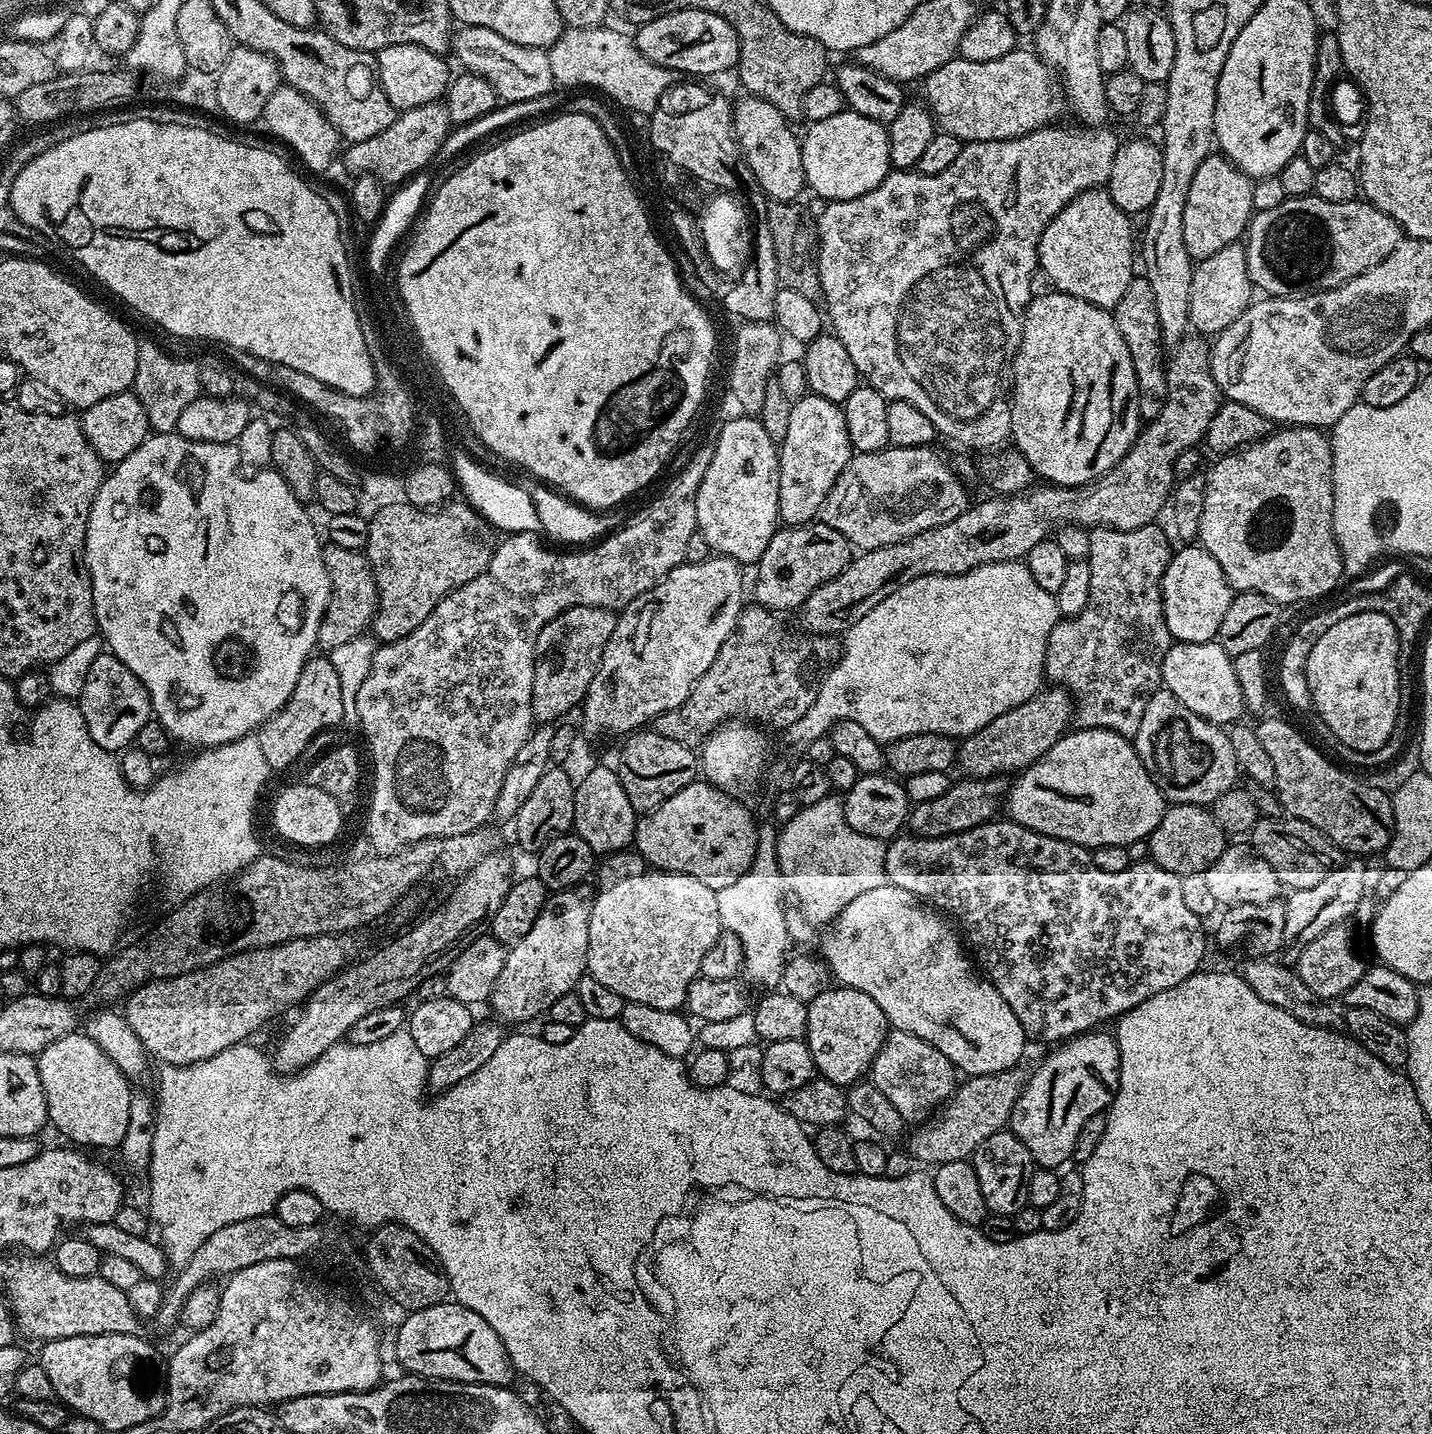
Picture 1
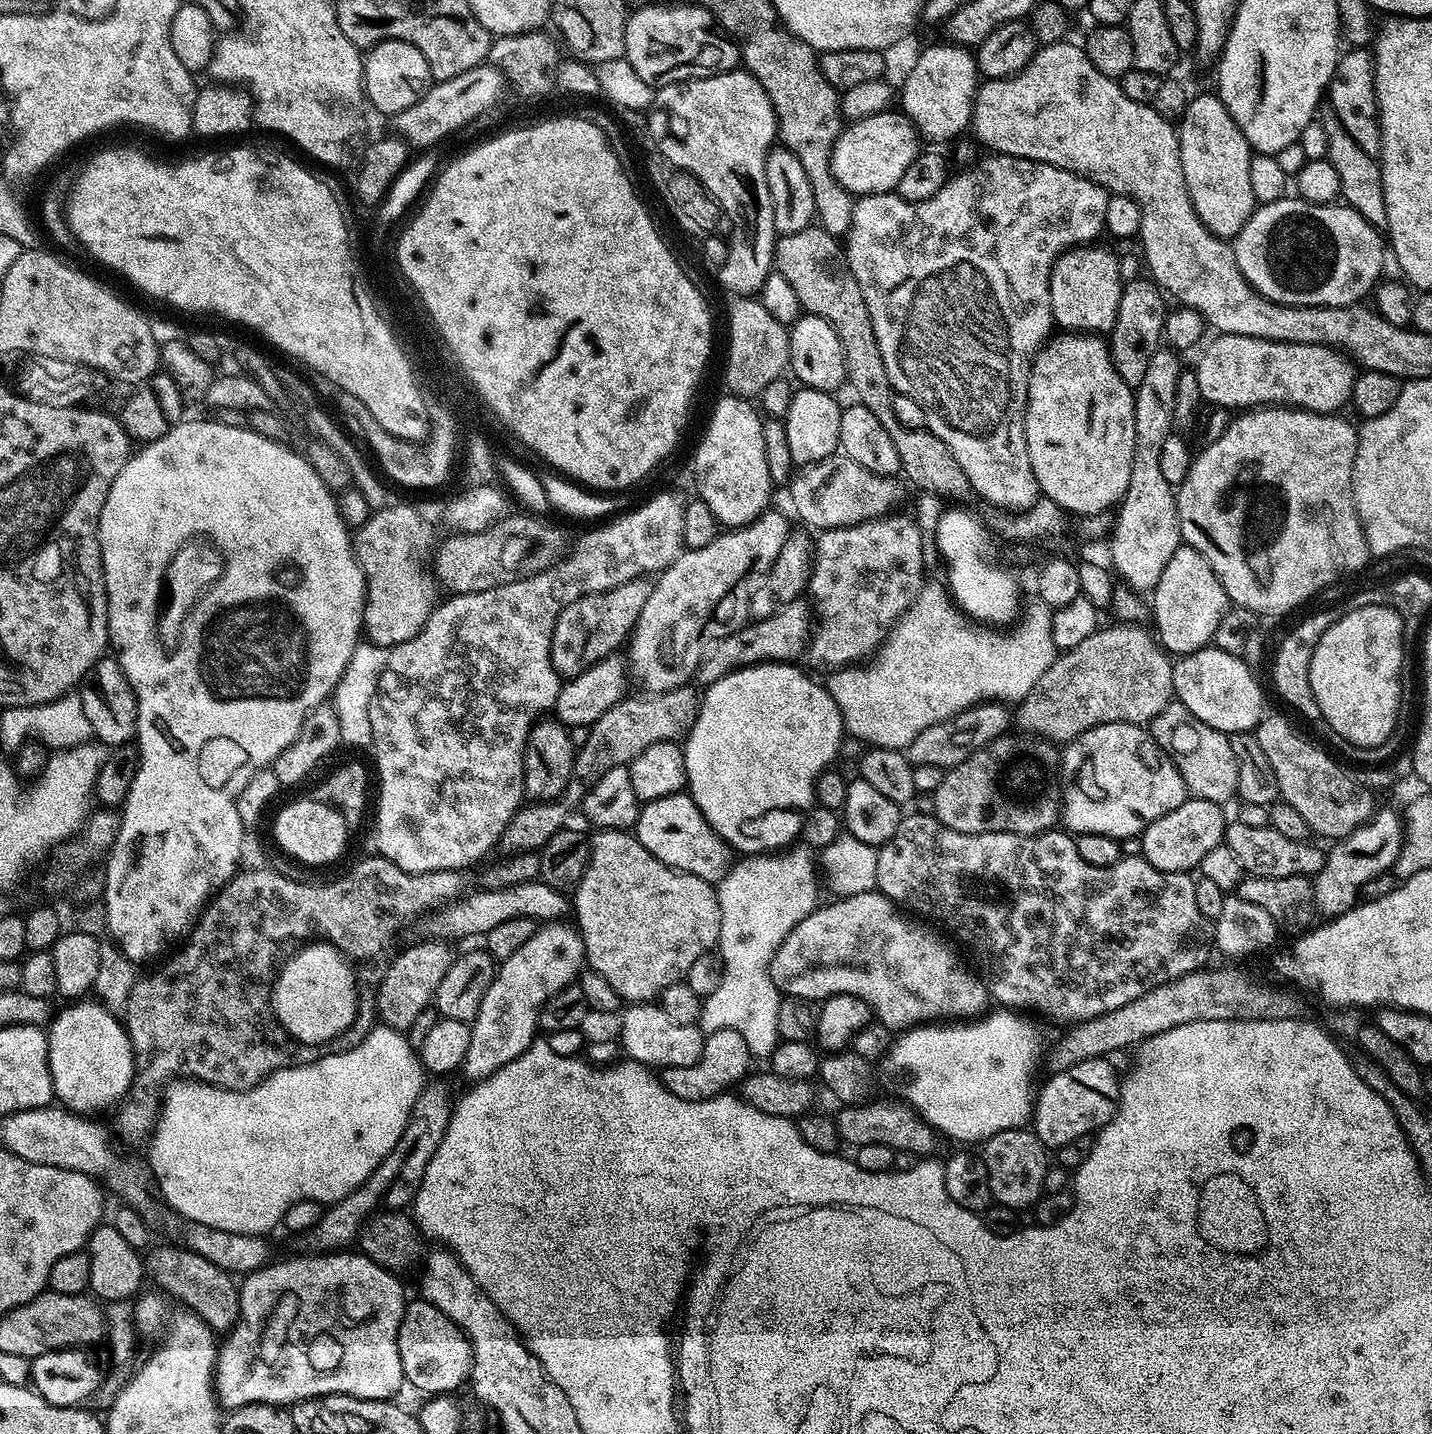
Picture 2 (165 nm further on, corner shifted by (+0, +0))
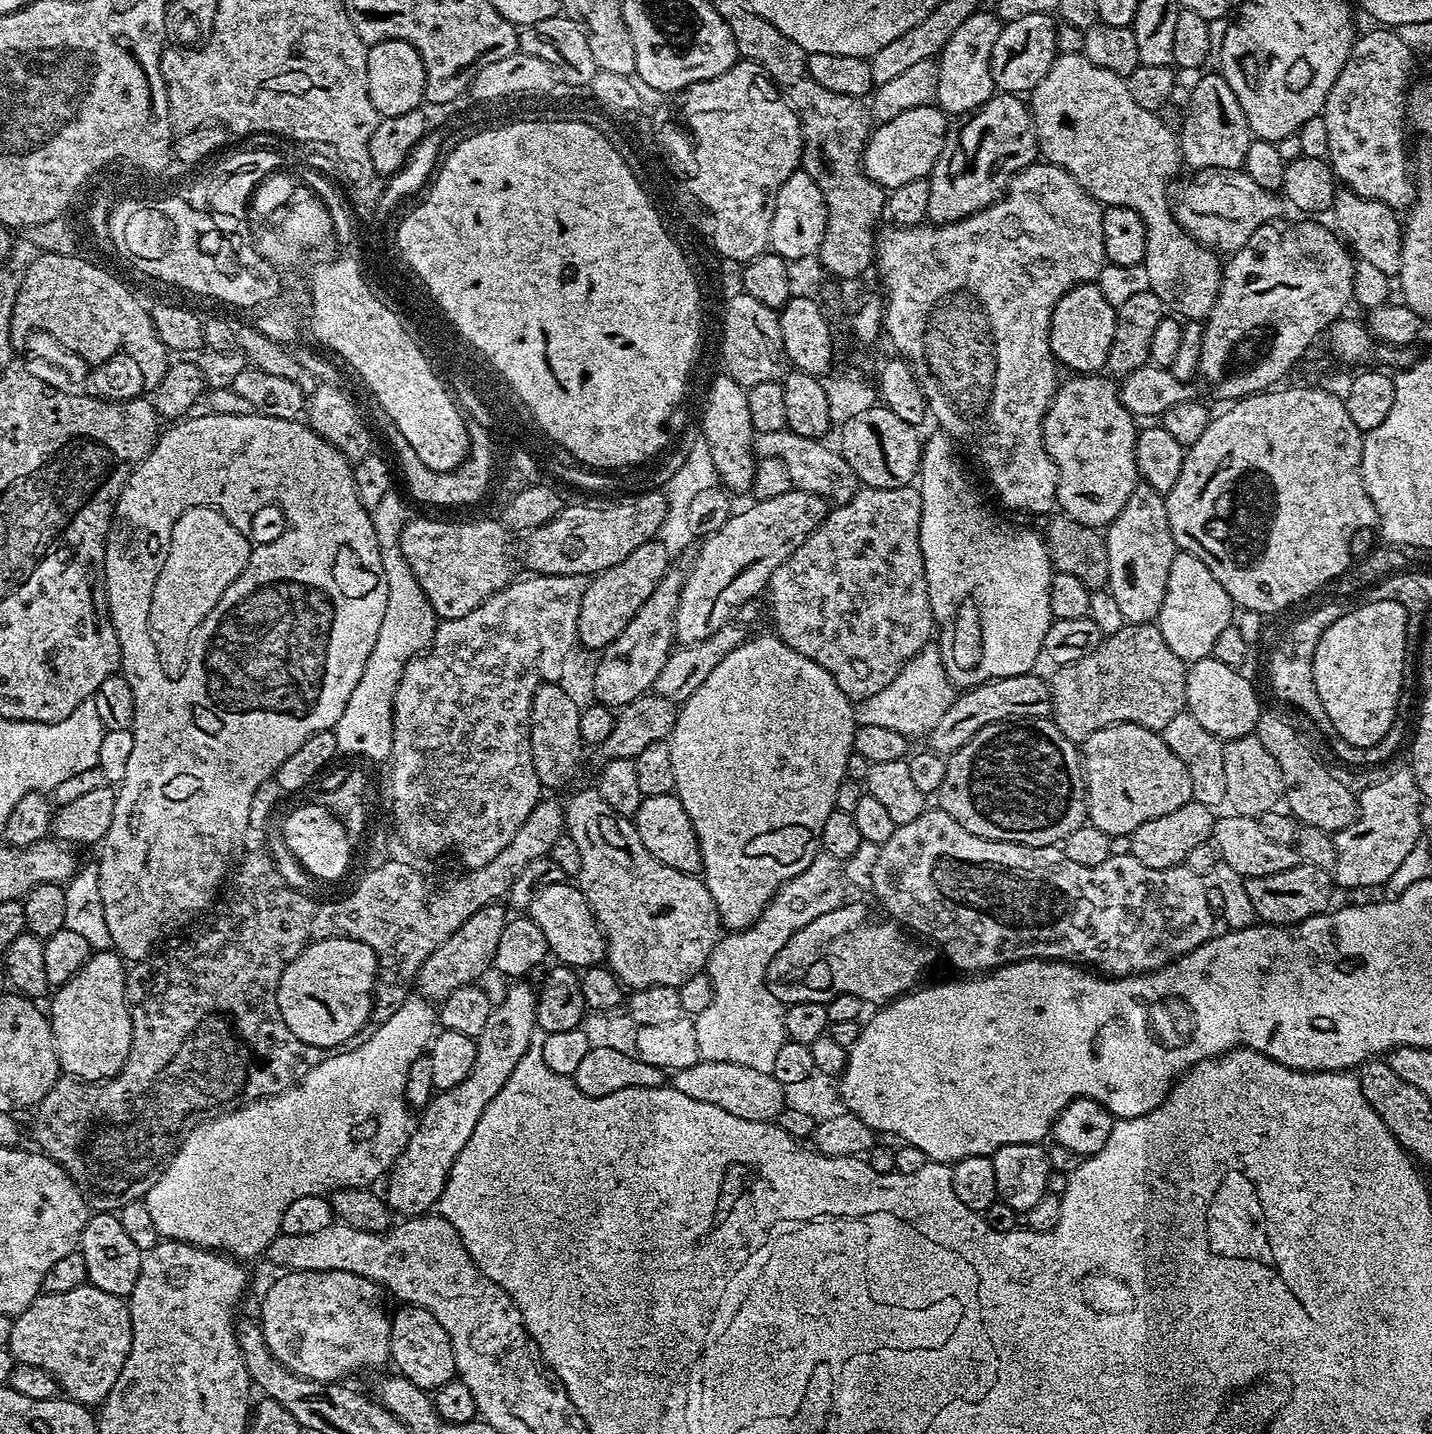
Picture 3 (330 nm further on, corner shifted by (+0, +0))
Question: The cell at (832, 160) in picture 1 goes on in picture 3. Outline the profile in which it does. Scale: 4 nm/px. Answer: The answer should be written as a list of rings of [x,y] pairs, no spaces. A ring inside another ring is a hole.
[[[931,103],[918,106],[914,110],[906,110],[906,114],[898,114],[898,118],[877,123],[864,148],[864,173],[885,190],[906,186],[906,182],[925,179],[931,173],[944,140],[948,137],[948,123],[949,117],[941,108]]]

